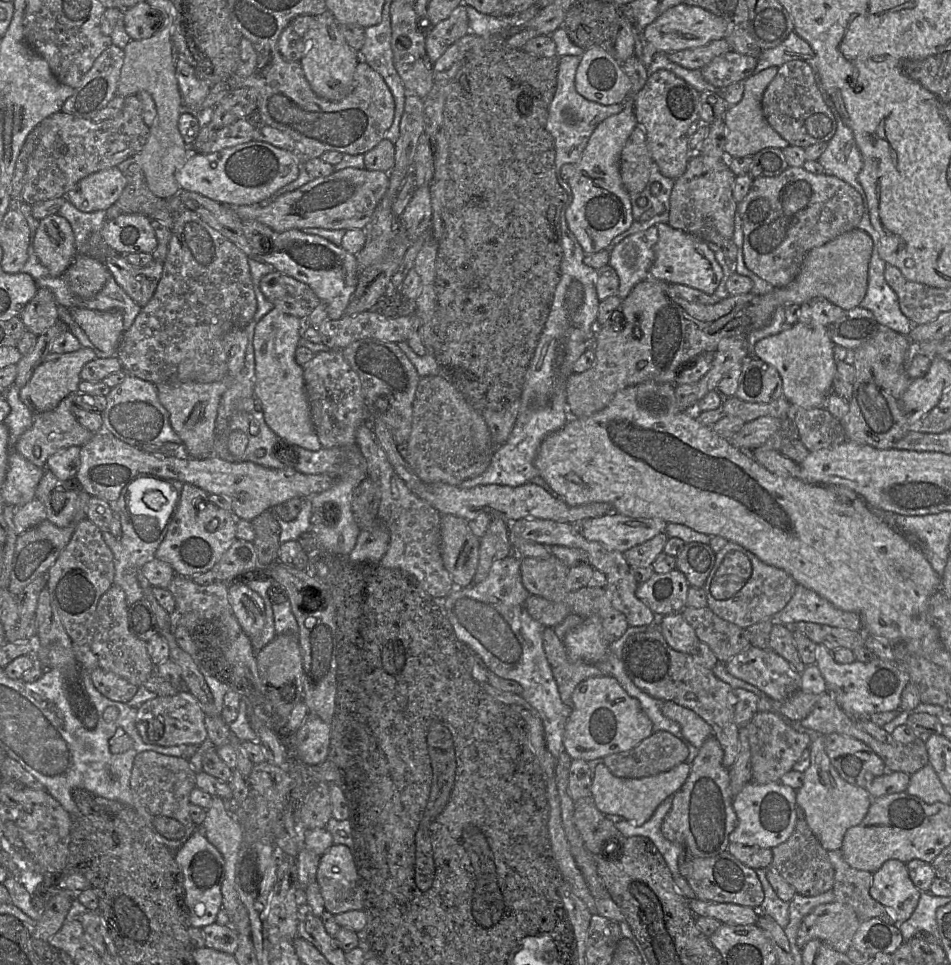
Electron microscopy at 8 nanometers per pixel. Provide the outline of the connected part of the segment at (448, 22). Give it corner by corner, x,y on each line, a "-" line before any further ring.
458,5
450,16
439,22
426,36
425,48
429,60
434,63
456,41
469,33
466,5

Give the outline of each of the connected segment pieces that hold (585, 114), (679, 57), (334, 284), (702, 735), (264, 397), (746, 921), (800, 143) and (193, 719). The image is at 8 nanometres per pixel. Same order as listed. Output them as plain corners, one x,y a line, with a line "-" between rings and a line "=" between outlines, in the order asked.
559,27
558,29
556,29
551,34
551,38
555,42
555,45
556,45
556,55
559,57
559,70
558,70
558,77
557,77
556,92
549,106
547,130
551,133
551,135
554,138
555,168
556,168
557,179
558,179
559,184
561,185
561,187
565,190
567,194
567,207
568,207
568,200
570,204
570,201
572,198
572,192
571,192
571,189
569,187
567,180
561,177
560,172
561,172
562,166
564,164
575,165
580,159
582,152
585,149
587,142
591,134
595,130
595,128
609,116
612,116
621,112
624,108
624,104
618,103
618,104
613,104
613,105
602,105
602,104
587,100
586,98
581,96
575,88
575,76
576,76
577,68
580,63
581,56
583,55
585,50
573,44
570,41
566,31
562,27
=
725,38
709,42
705,46
668,53
670,61
687,69
699,69
714,58
730,51
=
298,229
272,233
271,250
250,258
269,264
274,270
307,284
320,301
327,305
327,319
341,318
346,312
359,279
360,272
355,255
340,245
335,245
320,236
305,234
=
663,701
661,711
665,717
680,725
683,736
697,749
713,736
711,726
686,707
672,701
=
275,307
257,323
253,336
254,397
261,404
266,424
277,436
290,444
318,451
322,446
311,421
303,368
295,361
295,351
303,327
304,320
285,314
=
698,898
689,900
689,906
696,916
711,917
730,926
756,924
757,909
733,903
709,902
=
788,61
778,68
764,91
762,110
768,124
792,146
807,148
828,143
837,129
833,113
823,99
811,67
805,61
=
178,691
173,696
158,696
144,702
137,708
135,726
142,740
151,745
163,747
183,744
199,746
208,739
205,713
196,698
188,691

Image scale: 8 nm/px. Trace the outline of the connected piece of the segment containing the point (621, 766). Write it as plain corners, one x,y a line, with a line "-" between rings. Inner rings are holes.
656,731
634,748
603,758
610,772
621,778
644,778
686,762
687,746
668,731

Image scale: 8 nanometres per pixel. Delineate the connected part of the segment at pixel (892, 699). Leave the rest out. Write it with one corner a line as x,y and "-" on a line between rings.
817,644
815,665
826,682
826,691
834,697
841,709
854,719
900,710
902,692
910,682
909,674
895,661
877,658
869,663
855,660
850,664
839,664
833,657
833,650
822,644

